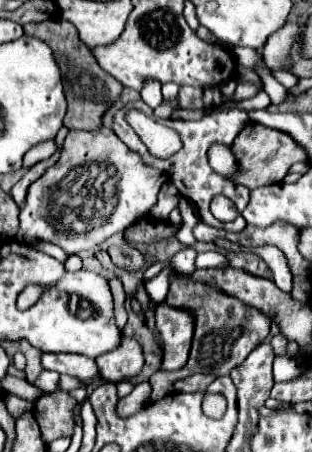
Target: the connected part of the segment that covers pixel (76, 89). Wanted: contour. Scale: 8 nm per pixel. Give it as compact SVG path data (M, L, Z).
M49 19L41 23L29 23L23 27L25 35L43 39L51 49L59 63L63 87L65 87L65 99L67 99L67 115L65 115L65 127L71 129L95 129L101 125L101 115L105 113L107 105L111 105L123 91L123 85L115 81L111 75L107 75L91 55L89 47L79 39L77 29L71 27L65 19Z

